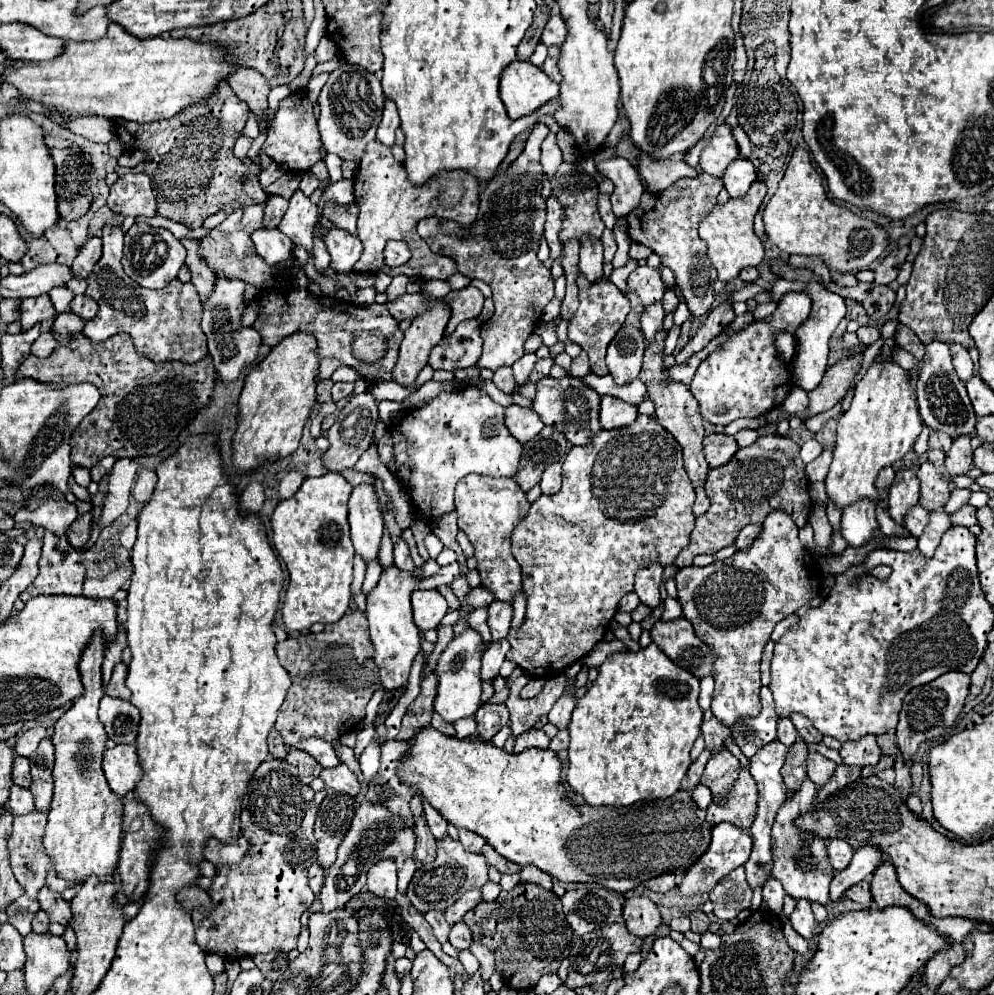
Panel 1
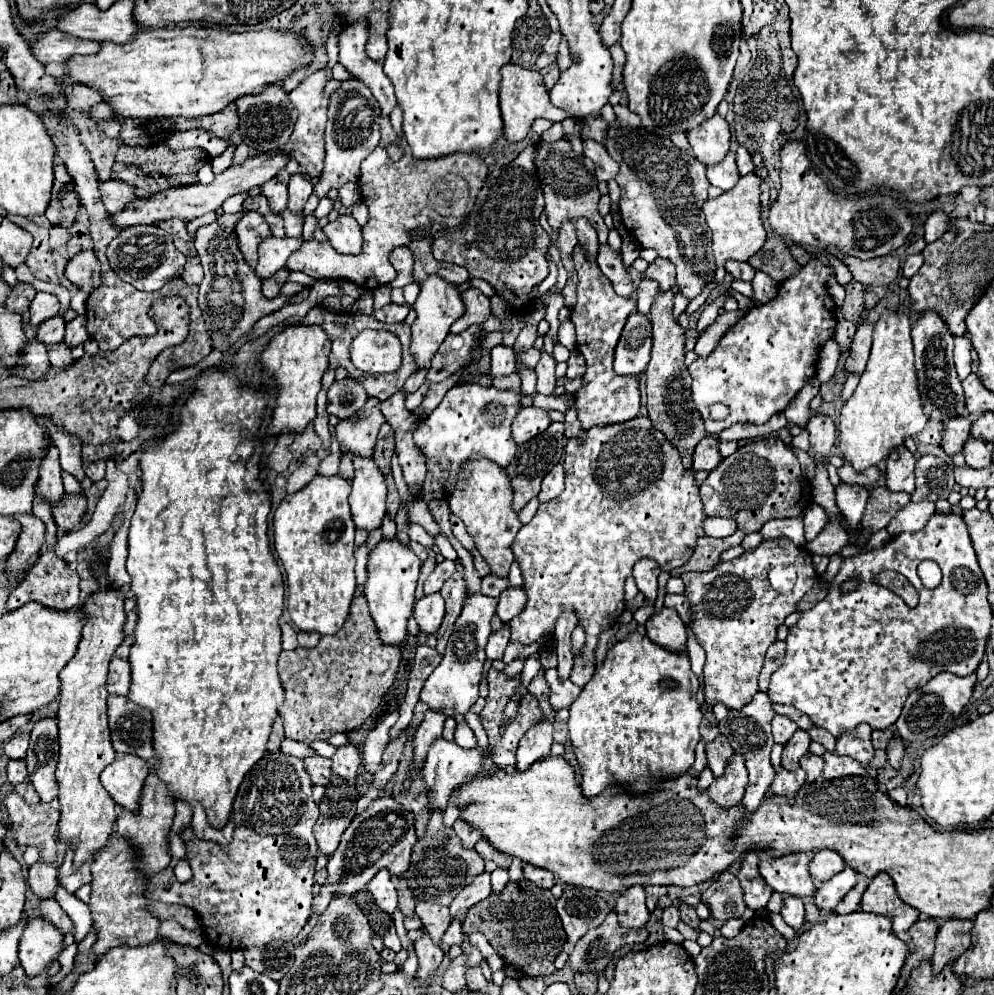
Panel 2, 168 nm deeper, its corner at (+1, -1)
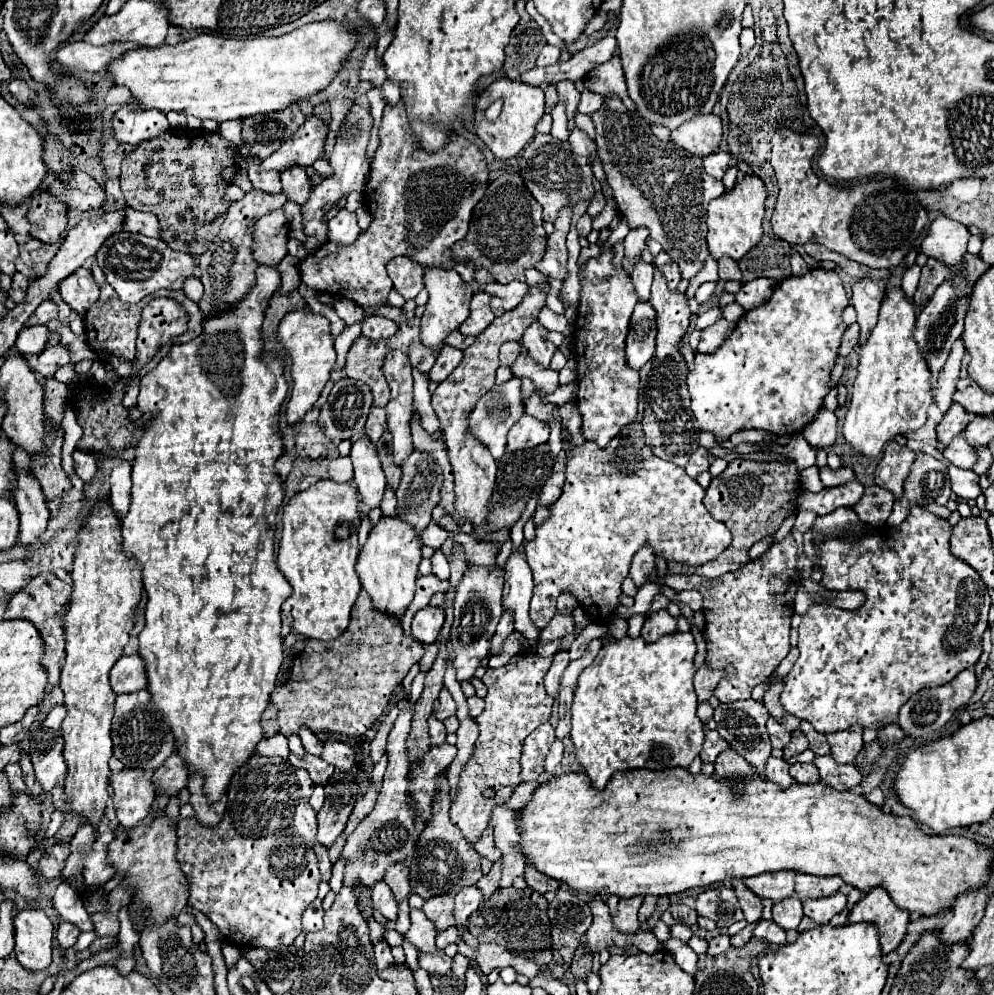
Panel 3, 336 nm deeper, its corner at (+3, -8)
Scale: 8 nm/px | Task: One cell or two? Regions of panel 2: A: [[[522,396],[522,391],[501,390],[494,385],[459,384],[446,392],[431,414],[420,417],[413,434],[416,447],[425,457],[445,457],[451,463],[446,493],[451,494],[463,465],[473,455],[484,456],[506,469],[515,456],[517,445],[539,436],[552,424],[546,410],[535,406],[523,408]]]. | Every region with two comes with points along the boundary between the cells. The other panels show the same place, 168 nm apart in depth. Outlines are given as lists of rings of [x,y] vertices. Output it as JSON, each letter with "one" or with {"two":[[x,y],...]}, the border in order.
{"A":{"two":[[522,407],[515,414],[510,425],[510,433],[517,444]]}}

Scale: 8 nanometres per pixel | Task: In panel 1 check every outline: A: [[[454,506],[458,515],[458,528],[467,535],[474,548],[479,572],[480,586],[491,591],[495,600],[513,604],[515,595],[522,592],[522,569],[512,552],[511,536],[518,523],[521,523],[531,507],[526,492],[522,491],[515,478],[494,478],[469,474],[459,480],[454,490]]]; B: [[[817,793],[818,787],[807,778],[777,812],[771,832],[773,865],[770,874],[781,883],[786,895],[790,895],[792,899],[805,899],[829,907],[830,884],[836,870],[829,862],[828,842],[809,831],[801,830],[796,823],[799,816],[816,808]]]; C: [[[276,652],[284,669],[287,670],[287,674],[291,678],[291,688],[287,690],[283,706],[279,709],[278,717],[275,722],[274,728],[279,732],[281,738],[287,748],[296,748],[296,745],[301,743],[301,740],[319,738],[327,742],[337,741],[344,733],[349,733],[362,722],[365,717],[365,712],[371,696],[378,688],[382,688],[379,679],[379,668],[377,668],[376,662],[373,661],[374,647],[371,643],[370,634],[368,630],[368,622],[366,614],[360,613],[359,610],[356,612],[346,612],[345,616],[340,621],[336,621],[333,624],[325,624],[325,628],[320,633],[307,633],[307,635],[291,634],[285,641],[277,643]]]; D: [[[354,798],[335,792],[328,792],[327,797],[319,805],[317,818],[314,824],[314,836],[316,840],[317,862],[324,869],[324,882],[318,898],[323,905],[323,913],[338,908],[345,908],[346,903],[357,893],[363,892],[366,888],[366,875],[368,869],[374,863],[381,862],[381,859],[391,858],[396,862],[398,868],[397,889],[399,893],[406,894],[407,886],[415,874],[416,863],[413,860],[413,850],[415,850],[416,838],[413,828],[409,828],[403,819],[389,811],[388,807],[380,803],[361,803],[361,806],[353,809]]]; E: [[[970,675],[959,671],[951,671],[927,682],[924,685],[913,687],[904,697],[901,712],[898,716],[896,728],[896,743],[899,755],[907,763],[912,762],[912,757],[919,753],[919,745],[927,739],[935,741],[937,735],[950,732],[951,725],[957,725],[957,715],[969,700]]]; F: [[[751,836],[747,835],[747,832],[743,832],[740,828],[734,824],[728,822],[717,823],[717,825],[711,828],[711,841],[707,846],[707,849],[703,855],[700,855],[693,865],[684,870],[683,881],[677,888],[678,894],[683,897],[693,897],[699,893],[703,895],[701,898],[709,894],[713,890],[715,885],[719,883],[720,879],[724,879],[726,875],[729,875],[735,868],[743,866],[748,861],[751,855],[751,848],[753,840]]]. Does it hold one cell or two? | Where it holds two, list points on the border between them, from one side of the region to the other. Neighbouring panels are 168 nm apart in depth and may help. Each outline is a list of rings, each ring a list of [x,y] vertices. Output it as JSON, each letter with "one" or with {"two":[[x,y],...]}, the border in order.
{"A":"one","B":"one","C":"one","D":{"two":[[356,811],[352,816],[350,827],[345,832],[336,849],[335,860],[324,870]]},"E":"one","F":"one"}

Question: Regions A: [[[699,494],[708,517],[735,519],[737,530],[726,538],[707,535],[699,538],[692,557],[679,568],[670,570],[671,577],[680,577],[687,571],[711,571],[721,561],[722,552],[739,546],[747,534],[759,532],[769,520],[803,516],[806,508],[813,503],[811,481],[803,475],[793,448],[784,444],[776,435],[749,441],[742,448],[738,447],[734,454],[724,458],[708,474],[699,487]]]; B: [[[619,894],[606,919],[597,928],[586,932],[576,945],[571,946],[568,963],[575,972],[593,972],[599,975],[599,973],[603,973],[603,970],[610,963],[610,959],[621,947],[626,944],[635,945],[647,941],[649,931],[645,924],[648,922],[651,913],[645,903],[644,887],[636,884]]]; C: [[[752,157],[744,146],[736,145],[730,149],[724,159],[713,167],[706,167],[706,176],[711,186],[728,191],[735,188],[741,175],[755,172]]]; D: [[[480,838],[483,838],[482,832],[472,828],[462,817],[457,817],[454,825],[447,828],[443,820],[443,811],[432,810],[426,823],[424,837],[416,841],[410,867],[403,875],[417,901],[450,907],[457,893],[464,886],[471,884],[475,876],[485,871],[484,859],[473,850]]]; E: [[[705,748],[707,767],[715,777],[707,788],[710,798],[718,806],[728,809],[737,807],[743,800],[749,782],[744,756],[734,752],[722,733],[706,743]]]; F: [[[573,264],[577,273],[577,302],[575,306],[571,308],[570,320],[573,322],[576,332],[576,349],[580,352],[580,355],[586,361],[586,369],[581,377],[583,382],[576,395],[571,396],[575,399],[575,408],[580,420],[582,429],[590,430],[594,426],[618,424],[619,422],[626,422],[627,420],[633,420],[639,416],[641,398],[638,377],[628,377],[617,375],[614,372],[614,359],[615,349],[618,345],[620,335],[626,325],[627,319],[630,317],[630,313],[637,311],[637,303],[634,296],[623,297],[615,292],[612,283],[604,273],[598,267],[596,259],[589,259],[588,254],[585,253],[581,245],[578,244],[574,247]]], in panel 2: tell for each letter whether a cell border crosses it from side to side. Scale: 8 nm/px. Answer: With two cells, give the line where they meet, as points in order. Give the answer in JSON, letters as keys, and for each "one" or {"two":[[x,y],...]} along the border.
{"A":"one","B":{"two":[[613,908],[618,922],[624,927],[645,927]]},"C":{"two":[[734,147],[734,159],[737,172],[740,175]]},"D":{"two":[[450,827],[460,842],[465,847],[472,849]]},"E":{"two":[[734,752],[728,759],[723,772],[715,778]]},"F":"one"}

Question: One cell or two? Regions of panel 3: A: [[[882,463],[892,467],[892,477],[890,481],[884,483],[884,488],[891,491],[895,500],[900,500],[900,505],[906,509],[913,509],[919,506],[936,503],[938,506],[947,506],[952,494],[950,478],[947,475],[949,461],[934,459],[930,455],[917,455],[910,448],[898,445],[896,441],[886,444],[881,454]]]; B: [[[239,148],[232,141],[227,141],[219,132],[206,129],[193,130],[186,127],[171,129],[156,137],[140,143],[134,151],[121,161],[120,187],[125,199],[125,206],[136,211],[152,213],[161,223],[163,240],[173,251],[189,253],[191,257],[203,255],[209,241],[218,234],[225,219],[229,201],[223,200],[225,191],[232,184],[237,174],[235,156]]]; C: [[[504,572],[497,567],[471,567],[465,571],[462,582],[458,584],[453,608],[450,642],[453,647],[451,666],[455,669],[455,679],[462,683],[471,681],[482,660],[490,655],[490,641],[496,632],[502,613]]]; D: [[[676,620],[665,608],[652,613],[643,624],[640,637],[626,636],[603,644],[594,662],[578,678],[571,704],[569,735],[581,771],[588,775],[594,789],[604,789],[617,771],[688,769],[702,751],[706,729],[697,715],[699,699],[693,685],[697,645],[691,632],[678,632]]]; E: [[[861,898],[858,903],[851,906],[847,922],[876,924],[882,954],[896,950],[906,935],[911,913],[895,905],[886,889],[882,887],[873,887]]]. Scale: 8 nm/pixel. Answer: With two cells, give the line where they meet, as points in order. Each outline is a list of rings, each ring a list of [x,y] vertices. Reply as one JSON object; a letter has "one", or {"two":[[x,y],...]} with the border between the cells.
{"A":{"two":[[918,455],[913,460],[910,472],[905,478],[903,495],[898,499]]},"B":"one","C":"one","D":{"two":[[677,632],[665,634],[654,642],[646,642],[641,635]]},"E":"one"}

